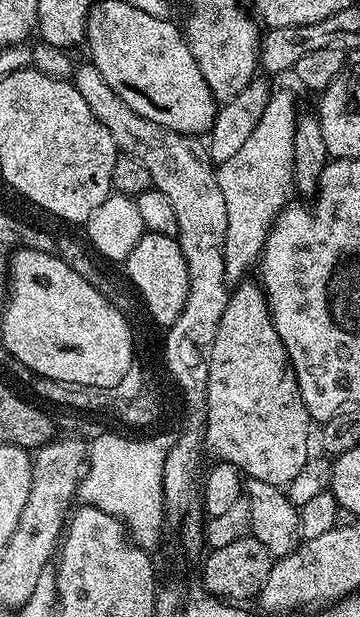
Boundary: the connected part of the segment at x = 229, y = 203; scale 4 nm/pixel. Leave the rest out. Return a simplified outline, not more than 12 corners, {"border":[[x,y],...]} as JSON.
{"border":[[274,91],[216,169],[227,208],[225,283],[290,199],[297,108]]}

